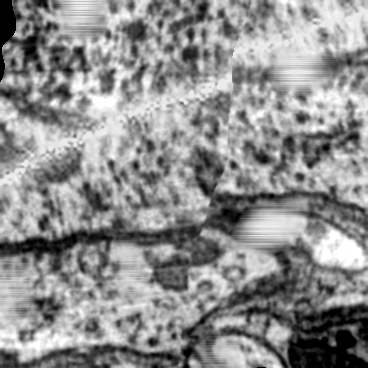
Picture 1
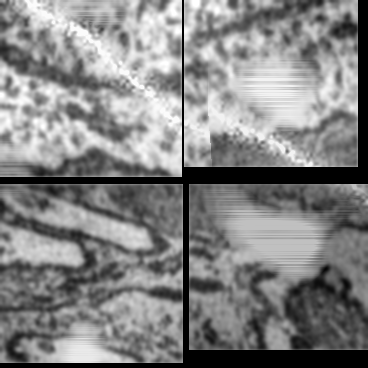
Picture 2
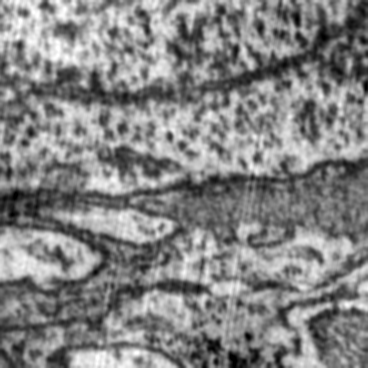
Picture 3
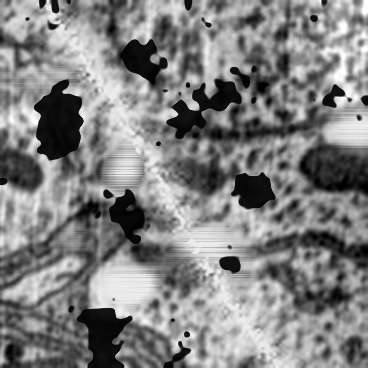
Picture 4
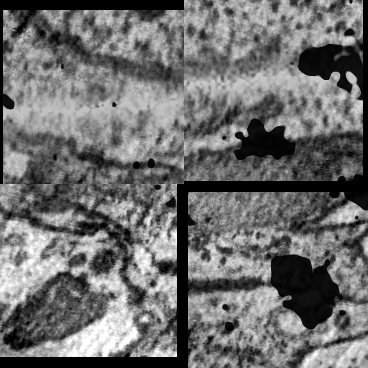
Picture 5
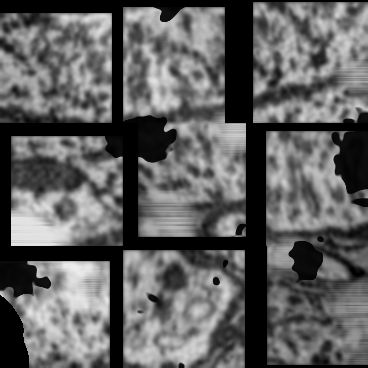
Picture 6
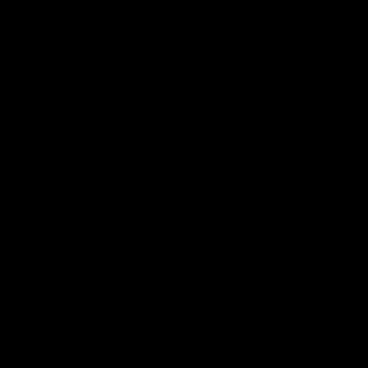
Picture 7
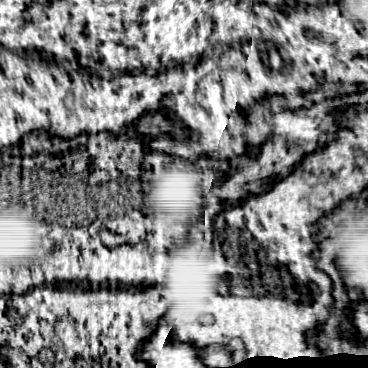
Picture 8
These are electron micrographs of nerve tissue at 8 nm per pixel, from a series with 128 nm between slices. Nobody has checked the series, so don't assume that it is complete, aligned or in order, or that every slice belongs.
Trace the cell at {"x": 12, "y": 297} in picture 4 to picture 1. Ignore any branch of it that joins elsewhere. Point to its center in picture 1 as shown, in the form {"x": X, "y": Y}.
{"x": 305, "y": 232}

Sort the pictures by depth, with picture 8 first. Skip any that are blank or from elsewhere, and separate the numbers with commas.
8, 5, 2, 3, 6, 1, 4

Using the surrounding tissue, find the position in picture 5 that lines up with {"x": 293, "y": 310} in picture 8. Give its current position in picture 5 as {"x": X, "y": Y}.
{"x": 66, "y": 329}

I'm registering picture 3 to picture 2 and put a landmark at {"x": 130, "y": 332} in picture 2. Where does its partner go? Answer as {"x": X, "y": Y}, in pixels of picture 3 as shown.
{"x": 117, "y": 325}

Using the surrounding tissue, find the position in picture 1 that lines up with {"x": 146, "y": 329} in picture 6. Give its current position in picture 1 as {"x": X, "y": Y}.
{"x": 135, "y": 300}

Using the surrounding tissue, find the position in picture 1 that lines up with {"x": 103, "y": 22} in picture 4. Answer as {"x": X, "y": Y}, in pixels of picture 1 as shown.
{"x": 295, "y": 0}

